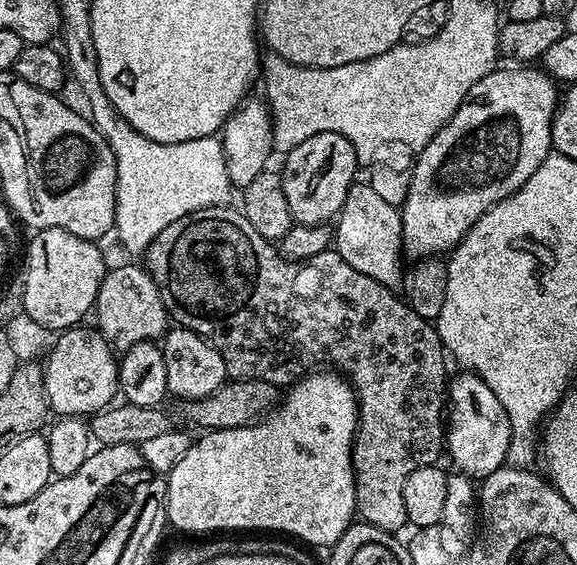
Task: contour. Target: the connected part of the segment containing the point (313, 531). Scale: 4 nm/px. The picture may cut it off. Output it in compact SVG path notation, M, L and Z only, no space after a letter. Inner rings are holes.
M313 371L307 377L301 377L295 385L291 386L283 394L279 404L263 419L251 425L239 425L233 429L214 429L200 435L200 438L197 436L186 451L186 455L182 455L182 459L178 459L178 463L174 463L174 467L166 474L163 512L166 517L168 513L169 523L184 533L216 535L221 531L264 531L260 529L269 529L272 532L269 534L287 535L308 547L313 547L312 545L334 546L338 543L338 539L342 539L345 531L354 524L354 518L357 516L352 445L356 442L356 428L359 422L360 408L356 402L356 392L352 389L351 381L336 371Z

